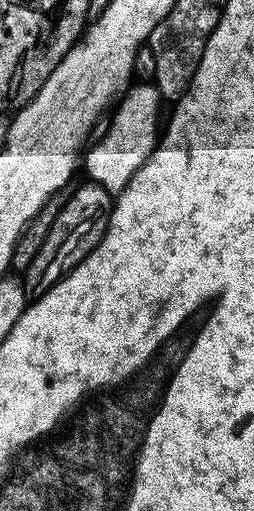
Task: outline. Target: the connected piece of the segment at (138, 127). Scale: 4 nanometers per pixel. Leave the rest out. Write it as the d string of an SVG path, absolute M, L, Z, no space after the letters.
M136 83L128 94L125 92L115 106L116 114L108 125L108 134L88 153L88 177L93 185L100 185L109 195L123 194L132 178L150 159L162 136L160 105L162 98L155 84Z

